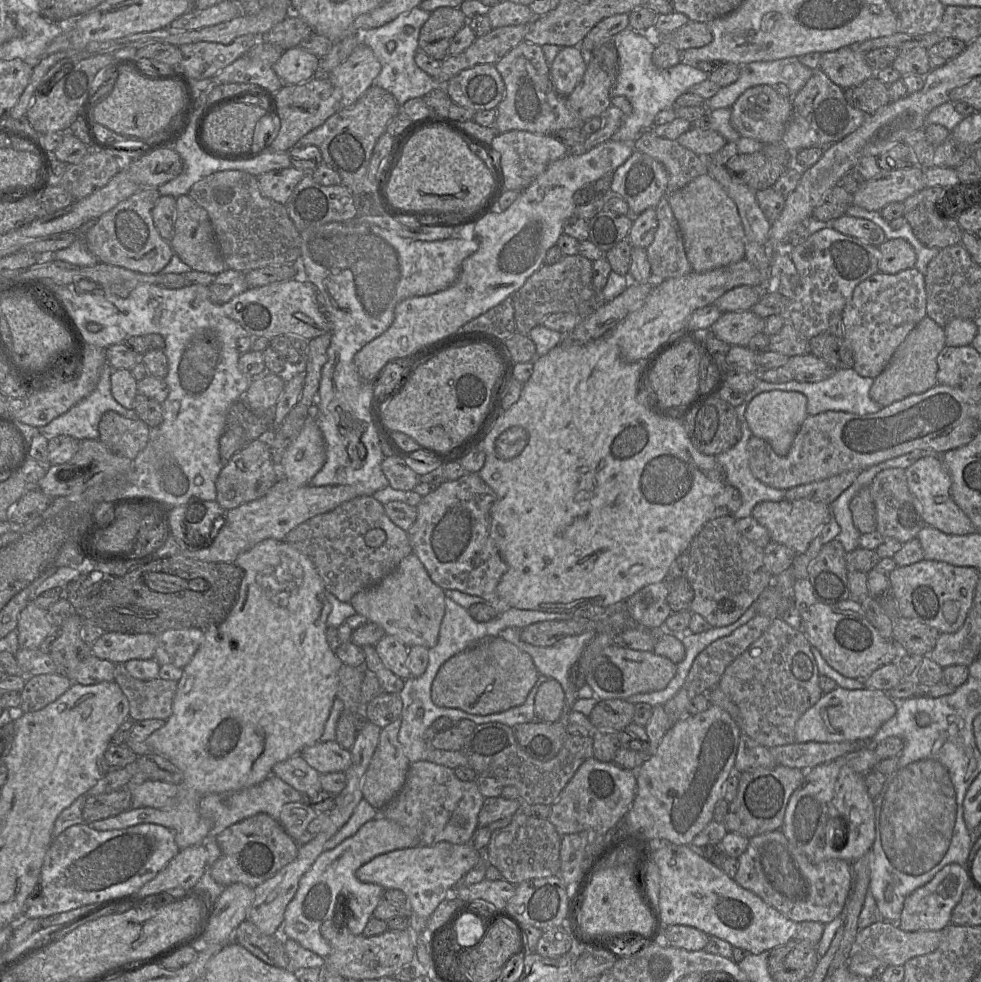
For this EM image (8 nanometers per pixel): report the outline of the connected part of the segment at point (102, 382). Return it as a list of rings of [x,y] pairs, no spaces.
[[[106,363],[102,369],[94,391],[61,416],[39,428],[39,433],[47,440],[59,435],[67,435],[78,440],[99,439],[98,425],[102,414],[115,411],[128,419],[138,419],[135,410],[127,410],[119,404],[111,392],[113,368]]]

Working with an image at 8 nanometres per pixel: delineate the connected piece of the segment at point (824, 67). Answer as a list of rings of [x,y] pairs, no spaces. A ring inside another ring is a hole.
[[[849,46],[822,53],[818,68],[844,90],[861,84],[876,73],[866,63],[865,53]]]

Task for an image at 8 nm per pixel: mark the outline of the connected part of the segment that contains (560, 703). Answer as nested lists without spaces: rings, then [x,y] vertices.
[[[548,679],[538,689],[534,700],[535,721],[558,721],[565,704],[565,694],[560,683]]]

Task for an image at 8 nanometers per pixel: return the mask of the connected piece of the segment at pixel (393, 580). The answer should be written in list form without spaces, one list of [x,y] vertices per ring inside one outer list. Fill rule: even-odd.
[[[412,552],[380,583],[356,593],[350,603],[356,613],[379,624],[386,635],[396,637],[408,647],[421,645],[432,648],[437,644],[445,615],[445,598],[445,590],[432,581],[425,566]]]

